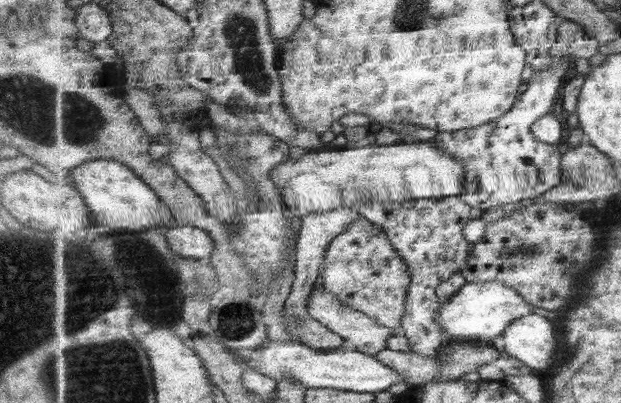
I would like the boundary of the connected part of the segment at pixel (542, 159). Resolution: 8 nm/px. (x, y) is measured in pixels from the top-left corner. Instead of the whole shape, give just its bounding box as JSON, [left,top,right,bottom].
[434,56,571,212]

